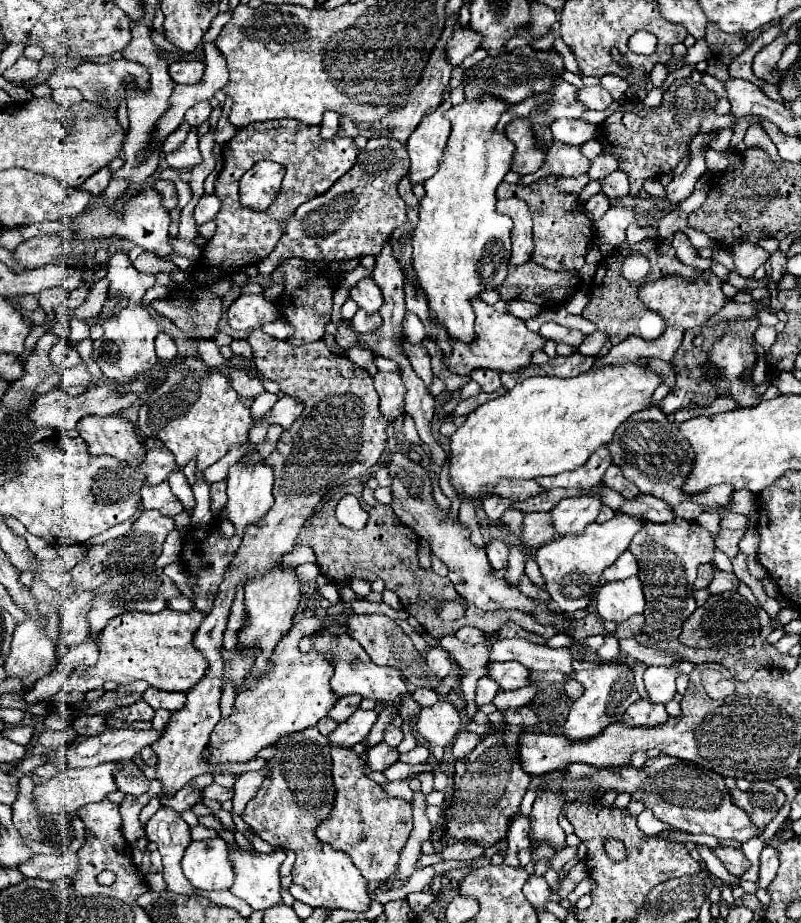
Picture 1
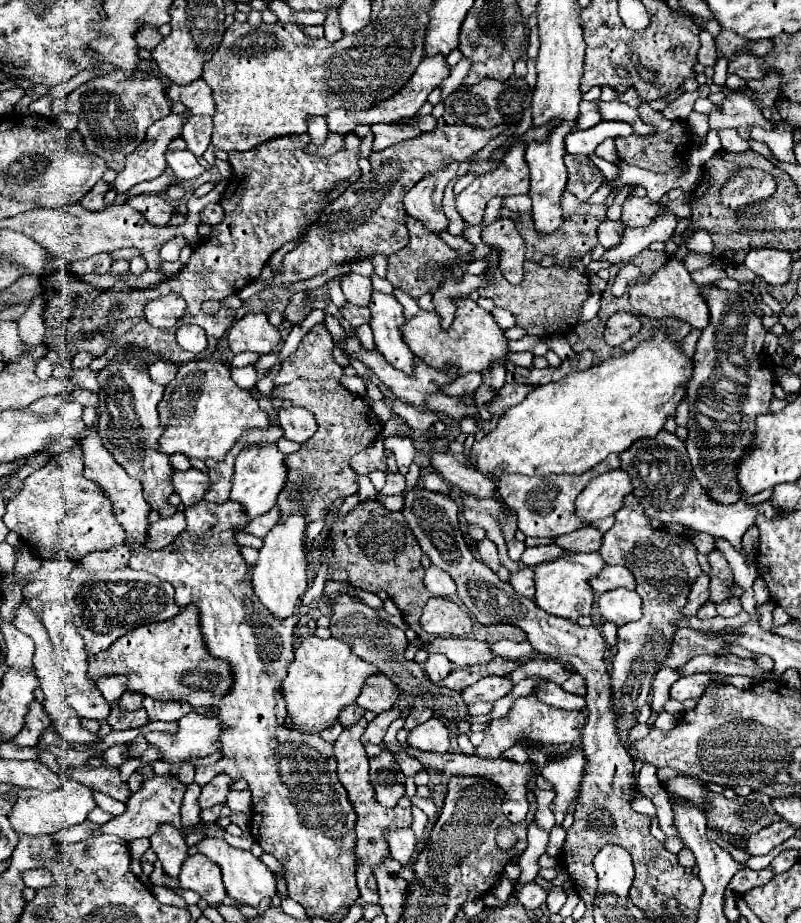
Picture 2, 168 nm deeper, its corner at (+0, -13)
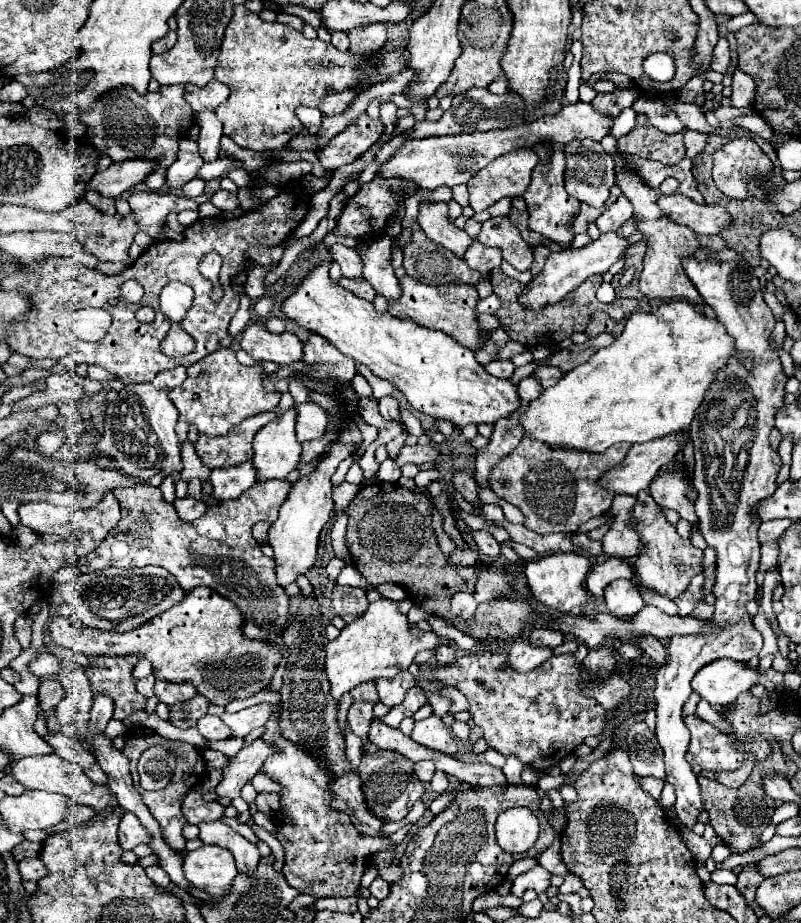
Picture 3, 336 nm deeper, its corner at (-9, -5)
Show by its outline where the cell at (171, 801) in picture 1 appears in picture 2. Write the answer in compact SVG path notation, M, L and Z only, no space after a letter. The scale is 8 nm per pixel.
M217 774L207 786L201 788L201 796L199 796L201 808L213 808L217 804L223 806L227 802L227 794L231 792L231 784L233 784L231 776Z

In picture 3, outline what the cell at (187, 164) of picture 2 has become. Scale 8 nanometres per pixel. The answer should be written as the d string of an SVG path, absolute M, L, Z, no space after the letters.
M182 136L182 140L178 144L180 144L178 158L168 168L168 176L166 176L168 178L166 186L170 190L180 190L182 184L192 180L196 176L198 168L204 164L202 156L198 156L198 144L194 140L190 140L188 136Z

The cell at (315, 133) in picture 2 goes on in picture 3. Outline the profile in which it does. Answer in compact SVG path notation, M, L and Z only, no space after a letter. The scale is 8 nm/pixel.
M298 106L296 108L298 118L302 120L302 124L306 126L306 130L310 134L318 134L322 128L322 112L318 108L308 108L308 106Z

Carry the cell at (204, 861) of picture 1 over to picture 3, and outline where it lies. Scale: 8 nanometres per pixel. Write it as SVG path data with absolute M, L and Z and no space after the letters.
M200 846L184 856L186 880L208 892L212 898L224 898L230 894L230 886L238 876L234 856L220 846Z

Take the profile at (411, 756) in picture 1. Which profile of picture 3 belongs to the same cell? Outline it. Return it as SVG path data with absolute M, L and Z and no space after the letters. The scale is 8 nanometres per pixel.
M436 772L436 774L432 776L432 780L430 780L430 788L432 788L434 792L442 794L442 792L448 788L448 776L446 776L444 772Z

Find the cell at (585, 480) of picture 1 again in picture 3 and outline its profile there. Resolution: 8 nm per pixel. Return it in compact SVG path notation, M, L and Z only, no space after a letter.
M522 438L518 448L514 448L496 468L492 476L492 490L508 500L510 504L518 506L526 516L526 528L536 534L552 534L552 532L566 532L572 534L580 524L590 518L602 516L610 510L612 498L608 492L602 492L594 480L610 468L610 464L618 464L622 456L626 456L632 444L620 442L610 446L602 454L586 454L586 452L566 452L546 448L536 440Z

